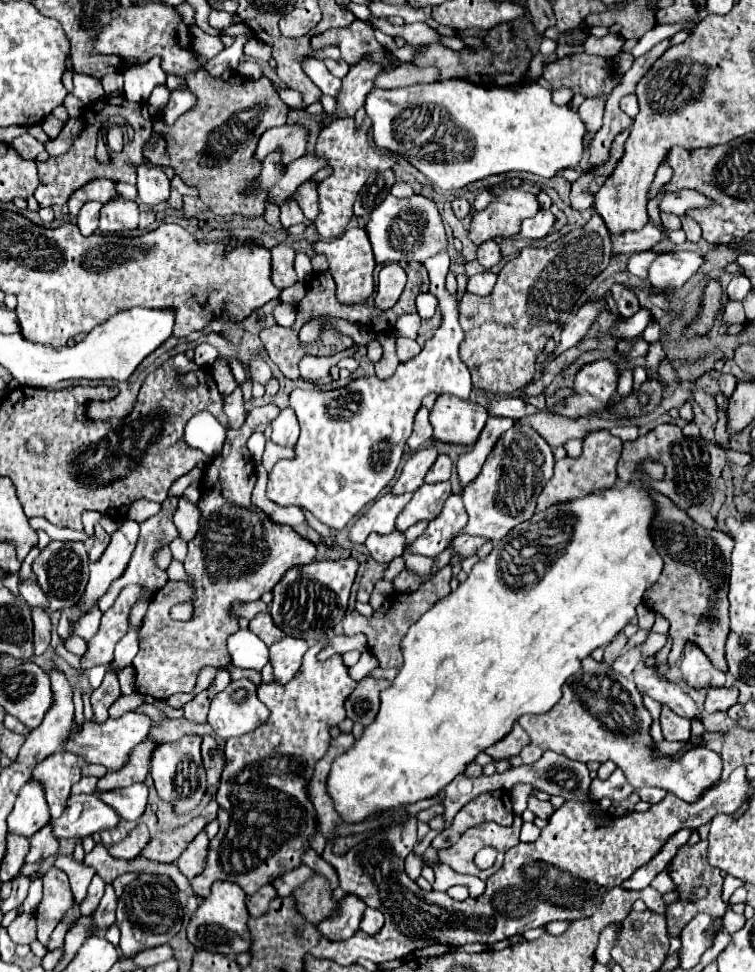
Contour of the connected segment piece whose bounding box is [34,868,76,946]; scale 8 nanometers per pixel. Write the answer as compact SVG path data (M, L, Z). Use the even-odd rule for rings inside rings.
M50 868L44 878L44 896L38 904L34 916L38 922L38 940L48 946L52 930L64 920L66 912L76 906L68 876L56 868Z

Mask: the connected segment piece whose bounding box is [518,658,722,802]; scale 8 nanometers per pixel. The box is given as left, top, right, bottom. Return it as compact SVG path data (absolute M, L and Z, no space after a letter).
M584 658L582 668L576 674L572 674L572 678L568 678L568 682L564 684L564 690L562 690L562 698L550 712L538 714L538 716L522 716L518 720L518 724L528 732L530 740L532 740L530 746L526 746L520 752L520 758L524 760L524 764L536 762L540 758L540 754L544 754L544 750L554 750L558 754L564 754L570 760L578 760L584 764L592 762L592 760L596 760L596 762L612 760L626 774L628 782L636 790L642 786L658 786L666 792L672 792L674 796L678 796L684 802L696 802L696 798L700 798L700 794L704 794L704 790L712 788L720 780L722 758L716 752L712 752L710 748L692 748L678 762L672 762L670 756L656 758L652 752L652 738L648 732L650 724L652 724L652 716L642 706L642 696L640 696L638 688L634 686L632 680L620 676L608 664L596 662L592 658Z

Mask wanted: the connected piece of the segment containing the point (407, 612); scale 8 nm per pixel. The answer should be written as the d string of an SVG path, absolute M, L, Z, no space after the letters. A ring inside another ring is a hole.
M450 566L442 568L430 582L422 584L420 590L416 590L416 594L400 594L394 592L384 600L384 606L380 610L374 610L370 618L358 614L356 610L346 614L342 620L344 626L344 634L347 636L355 634L364 634L370 652L376 656L378 666L380 668L400 668L402 666L402 652L400 652L400 640L406 636L408 628L428 610L432 608L440 598L444 598L450 592L450 578L452 578L452 570Z

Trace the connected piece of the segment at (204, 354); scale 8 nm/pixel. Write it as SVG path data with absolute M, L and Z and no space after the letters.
M198 344L194 348L194 362L198 366L212 366L218 358L218 350L212 344Z

